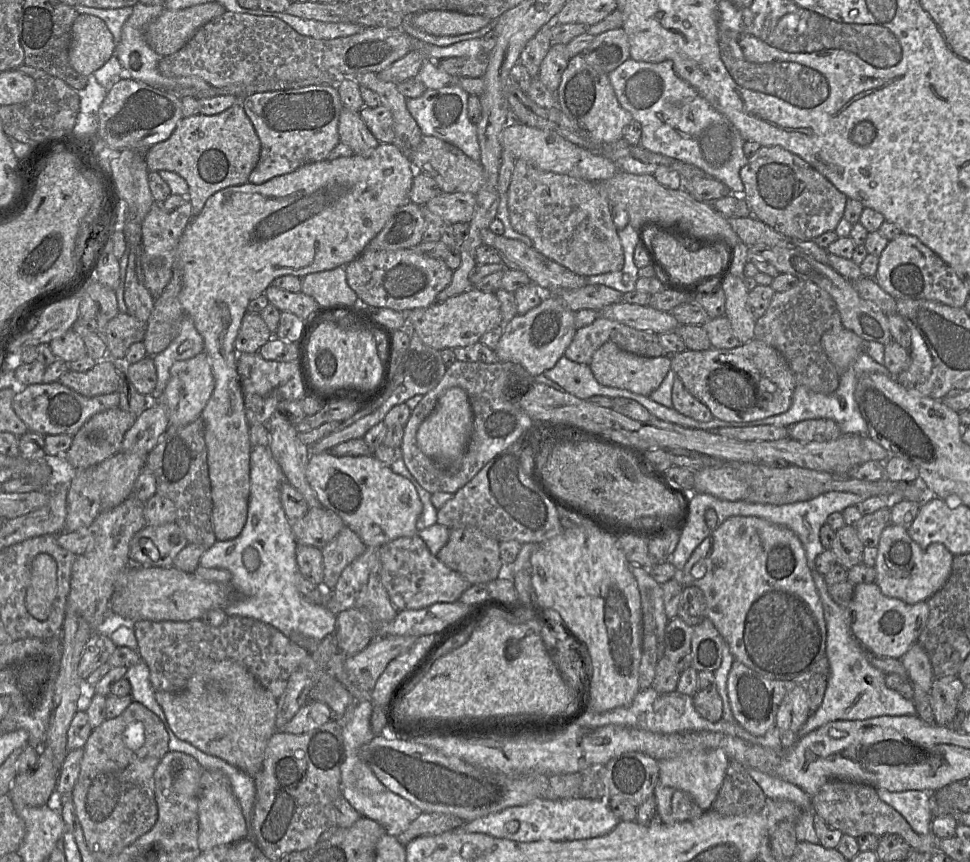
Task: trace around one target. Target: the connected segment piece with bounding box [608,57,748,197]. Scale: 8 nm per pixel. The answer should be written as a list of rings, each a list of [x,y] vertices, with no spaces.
[[[630,57],[608,74],[618,102],[642,126],[640,145],[702,169],[727,185],[732,193],[743,197],[740,170],[748,162],[743,150],[745,140],[734,124],[682,80],[670,64],[669,61],[636,61]]]

